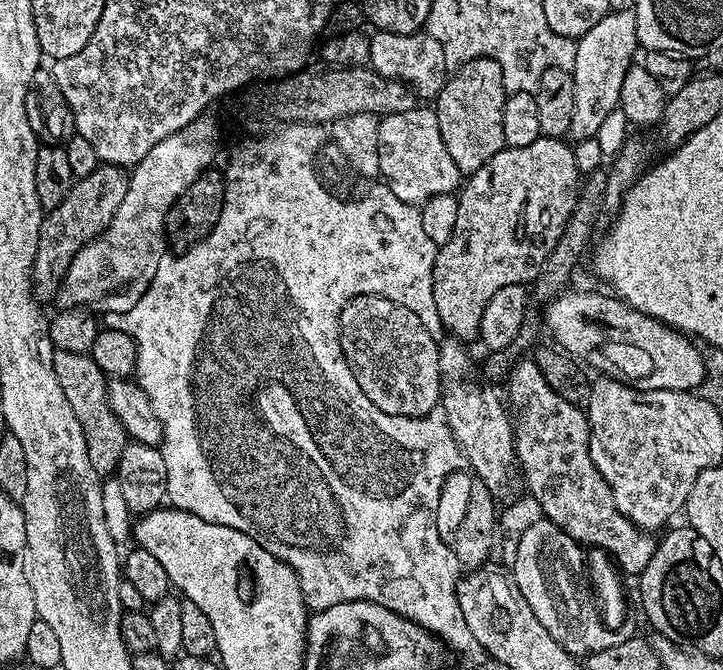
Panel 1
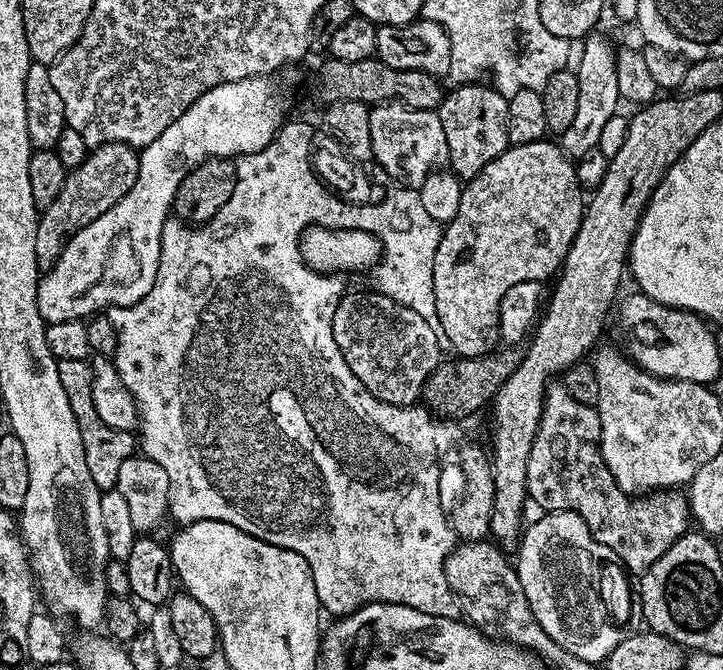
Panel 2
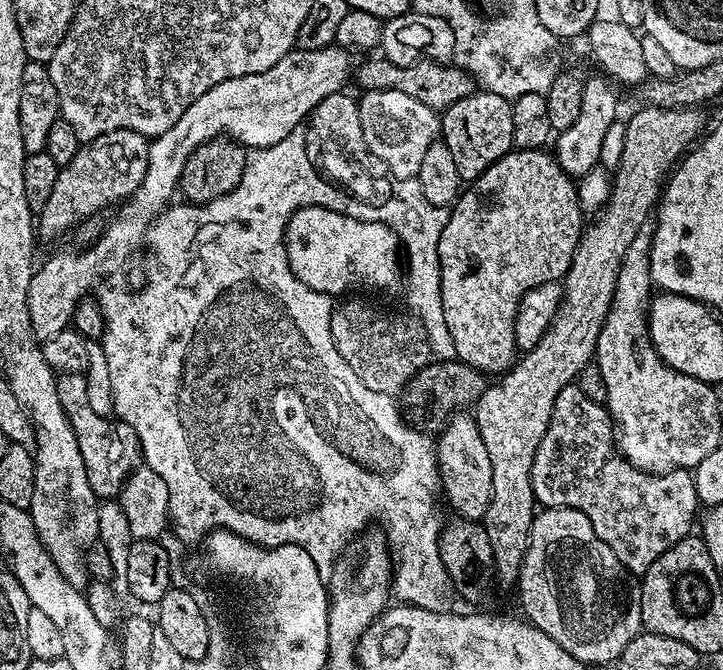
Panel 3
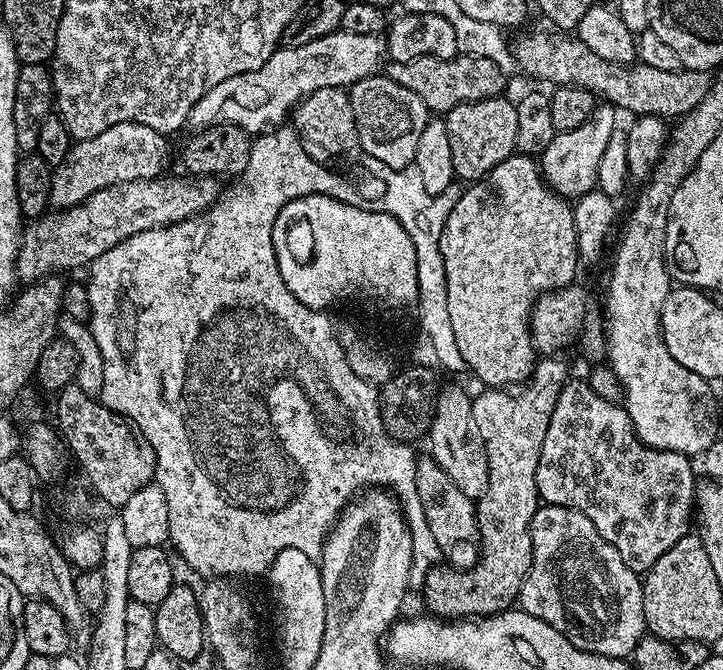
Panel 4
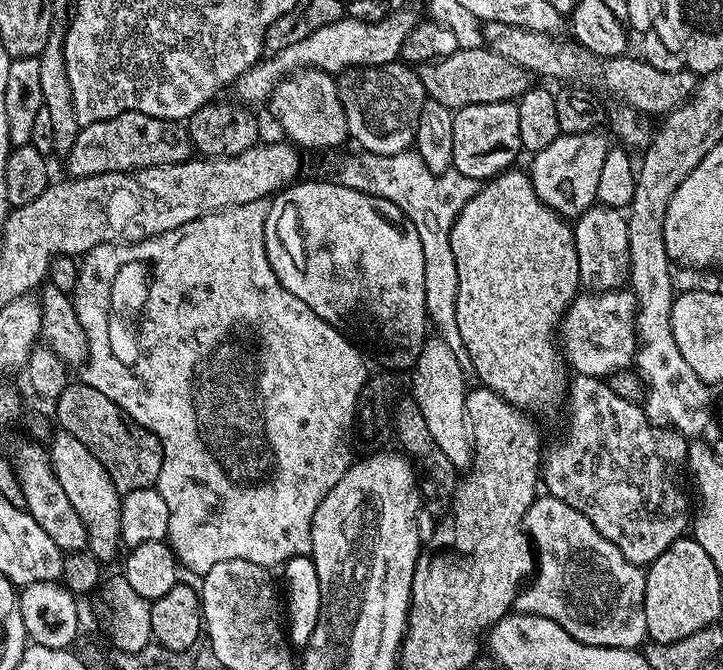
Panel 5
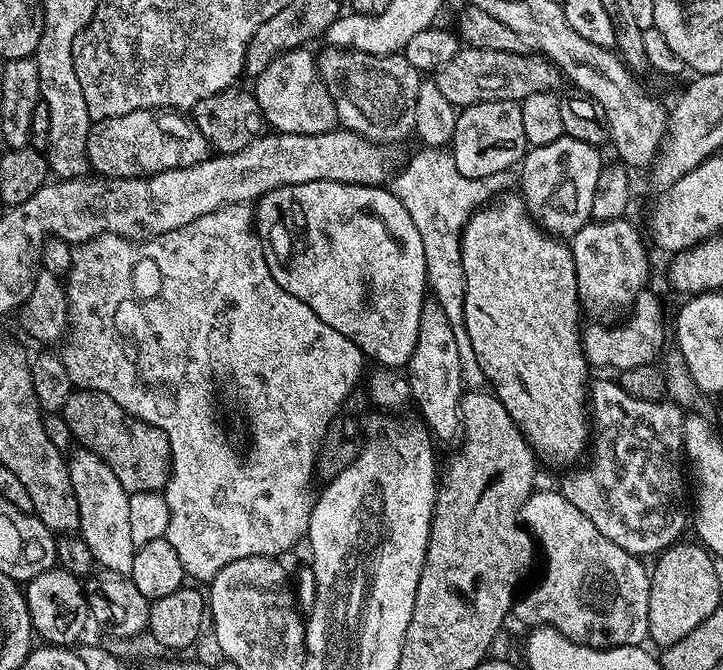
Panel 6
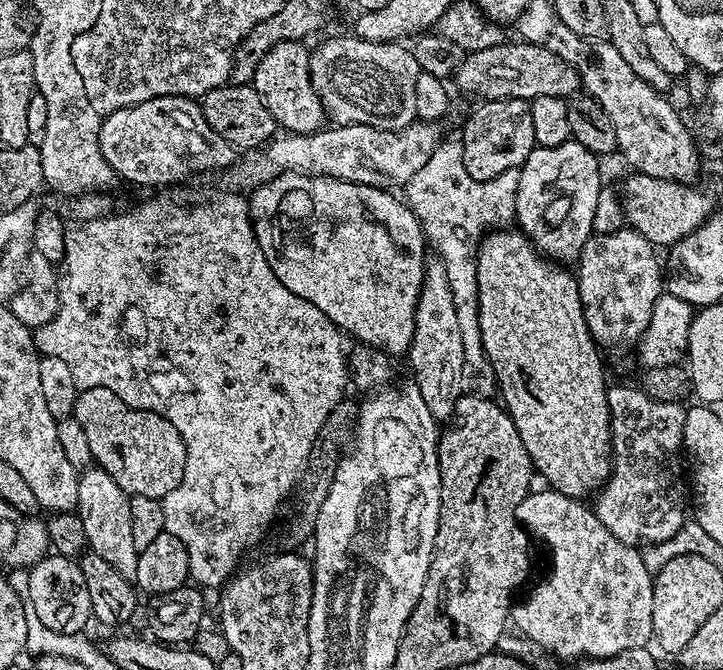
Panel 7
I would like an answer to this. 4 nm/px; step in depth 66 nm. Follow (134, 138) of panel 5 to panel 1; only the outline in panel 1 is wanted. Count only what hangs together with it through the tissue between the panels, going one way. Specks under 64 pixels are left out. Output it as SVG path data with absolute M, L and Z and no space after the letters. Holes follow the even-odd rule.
M101 163L94 174L86 174L86 178L76 180L70 194L66 194L58 206L45 211L32 267L32 291L37 300L47 302L51 296L53 299L59 293L74 254L78 254L83 244L96 239L112 221L122 198L126 198L127 189L128 176L125 169L115 164Z

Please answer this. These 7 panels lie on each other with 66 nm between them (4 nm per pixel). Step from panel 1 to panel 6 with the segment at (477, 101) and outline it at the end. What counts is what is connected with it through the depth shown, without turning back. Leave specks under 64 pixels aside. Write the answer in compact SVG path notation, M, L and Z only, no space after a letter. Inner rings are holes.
M495 100L461 107L456 117L451 150L451 163L467 178L500 176L507 168L515 169L529 151L519 103L515 100Z

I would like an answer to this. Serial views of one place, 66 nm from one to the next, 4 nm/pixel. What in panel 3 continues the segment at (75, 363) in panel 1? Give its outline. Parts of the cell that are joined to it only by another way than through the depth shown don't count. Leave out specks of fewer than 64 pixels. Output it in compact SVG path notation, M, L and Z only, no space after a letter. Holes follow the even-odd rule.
M61 372L56 377L58 386L58 402L62 402L62 410L66 410L66 418L74 430L74 438L78 442L78 450L82 450L82 463L86 465L86 479L90 482L90 490L94 490L97 501L115 501L128 475L135 468L141 467L140 439L138 434L124 420L94 414L86 395L86 378L83 372Z

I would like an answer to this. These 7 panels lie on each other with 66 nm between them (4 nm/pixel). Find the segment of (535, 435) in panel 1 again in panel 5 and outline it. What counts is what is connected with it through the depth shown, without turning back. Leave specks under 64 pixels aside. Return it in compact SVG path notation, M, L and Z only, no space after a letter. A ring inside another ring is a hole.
M576 374L571 378L568 425L564 428L564 437L549 452L547 449L543 453L543 487L544 484L548 487L545 488L547 495L566 502L566 506L574 506L574 510L590 518L594 530L598 530L602 538L614 542L630 563L652 564L676 541L672 537L674 516L690 516L688 496L684 493L682 452L676 449L677 437L668 436L660 444L657 429L650 423L643 407L626 402L626 398L618 398L601 377Z

